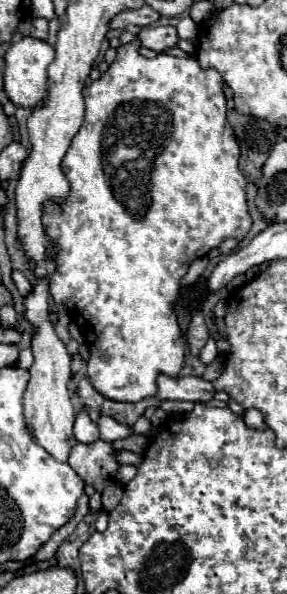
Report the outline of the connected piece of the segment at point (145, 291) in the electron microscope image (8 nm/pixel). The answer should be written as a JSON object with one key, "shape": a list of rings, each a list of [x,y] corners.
{"shape":[[[138,39],[128,45],[120,45],[118,55],[110,65],[110,69],[102,73],[98,81],[94,81],[84,89],[84,101],[86,101],[84,123],[62,159],[62,171],[70,181],[70,199],[62,207],[46,205],[44,211],[46,231],[60,247],[56,255],[58,269],[54,275],[50,275],[50,293],[56,303],[66,305],[70,319],[80,327],[86,339],[90,351],[90,359],[86,361],[88,379],[92,381],[94,389],[112,401],[126,401],[126,403],[136,403],[154,397],[158,391],[156,377],[158,375],[178,377],[178,373],[186,363],[186,339],[182,337],[182,331],[178,327],[174,305],[180,293],[180,281],[186,275],[192,261],[196,257],[204,257],[210,249],[218,247],[228,237],[242,239],[252,225],[252,219],[248,215],[248,205],[246,205],[246,179],[238,167],[240,145],[226,119],[226,99],[222,91],[224,83],[220,73],[216,69],[202,69],[194,57],[174,57],[162,53],[146,59],[138,53],[138,49],[140,49]]]}

